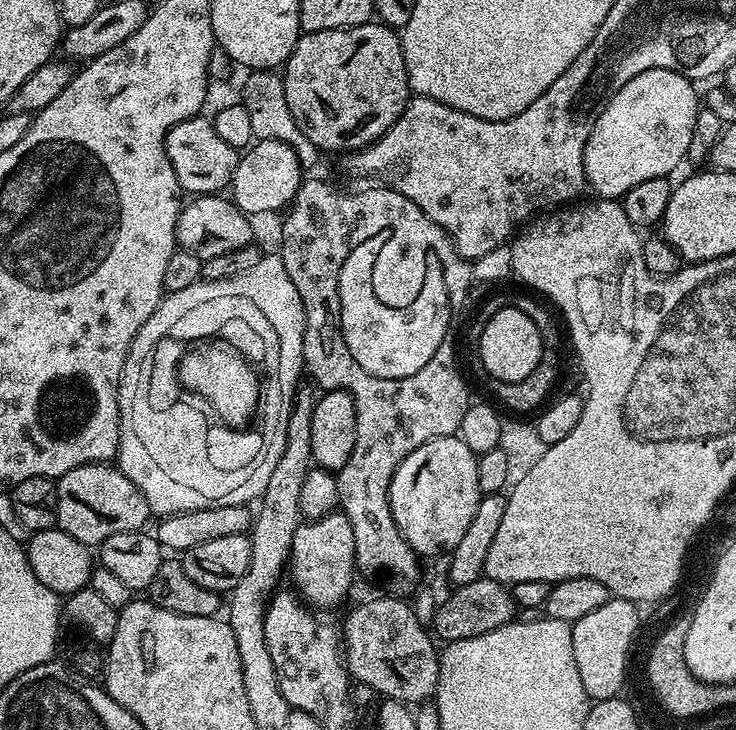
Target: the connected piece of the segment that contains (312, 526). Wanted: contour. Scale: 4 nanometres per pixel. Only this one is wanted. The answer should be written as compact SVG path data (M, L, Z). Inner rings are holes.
M342 511L331 512L326 514L322 518L317 520L304 520L299 526L294 530L294 542L292 543L292 554L290 557L290 576L292 572L292 580L296 585L294 585L295 591L298 593L301 600L304 601L305 605L311 606L316 610L332 610L335 604L340 604L344 600L344 595L352 588L352 576L357 575L356 571L356 555L354 554L354 529L350 527L350 518L346 518L346 514Z

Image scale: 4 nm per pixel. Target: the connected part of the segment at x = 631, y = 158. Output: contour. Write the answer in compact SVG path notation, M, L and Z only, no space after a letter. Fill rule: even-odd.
M655 68L638 74L638 78L630 78L614 98L602 110L598 122L594 122L594 130L590 130L590 138L584 151L584 179L600 198L623 198L630 189L638 186L638 182L646 182L649 178L671 177L672 171L681 163L685 163L690 134L694 134L694 122L698 111L697 85L687 80L681 72Z

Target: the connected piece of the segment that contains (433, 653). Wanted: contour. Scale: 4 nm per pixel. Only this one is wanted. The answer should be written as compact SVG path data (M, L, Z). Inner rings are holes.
M396 596L364 600L349 610L344 624L342 620L342 651L349 677L381 692L381 697L409 706L423 705L436 694L440 657L431 639L429 629L418 622L413 605Z

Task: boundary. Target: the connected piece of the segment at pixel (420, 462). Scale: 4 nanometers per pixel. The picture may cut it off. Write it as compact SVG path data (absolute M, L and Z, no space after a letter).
M459 435L443 436L418 446L414 454L406 454L398 470L394 470L394 478L390 478L388 491L390 514L402 538L406 538L406 542L421 557L436 556L439 552L451 553L452 548L458 546L462 534L466 534L466 529L470 527L470 521L474 518L474 510L478 510L478 502L482 495L478 490L477 459L477 453L472 452L470 446L466 446L466 442L460 440Z

